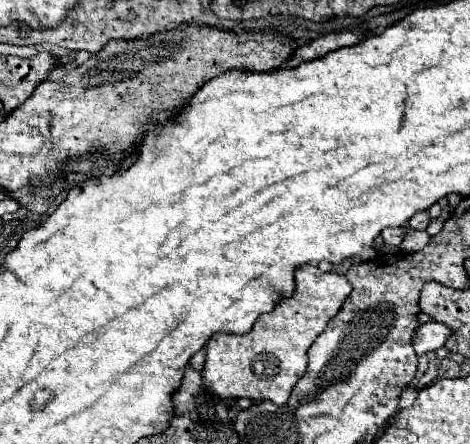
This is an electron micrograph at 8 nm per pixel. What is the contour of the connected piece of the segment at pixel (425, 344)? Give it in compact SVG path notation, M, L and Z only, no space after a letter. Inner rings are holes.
M441 322L421 324L413 336L413 348L419 356L433 352L433 350L439 350L441 346L445 346L445 342L451 334L453 334L451 328L441 324Z

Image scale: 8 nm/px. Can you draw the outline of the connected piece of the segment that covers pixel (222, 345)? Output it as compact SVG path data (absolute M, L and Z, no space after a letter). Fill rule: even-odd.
M303 264L295 270L295 284L295 294L279 302L273 312L261 314L247 334L235 336L221 332L207 342L203 382L223 402L251 398L271 400L283 406L297 380L305 374L307 350L353 290L345 274L321 272L311 264Z

